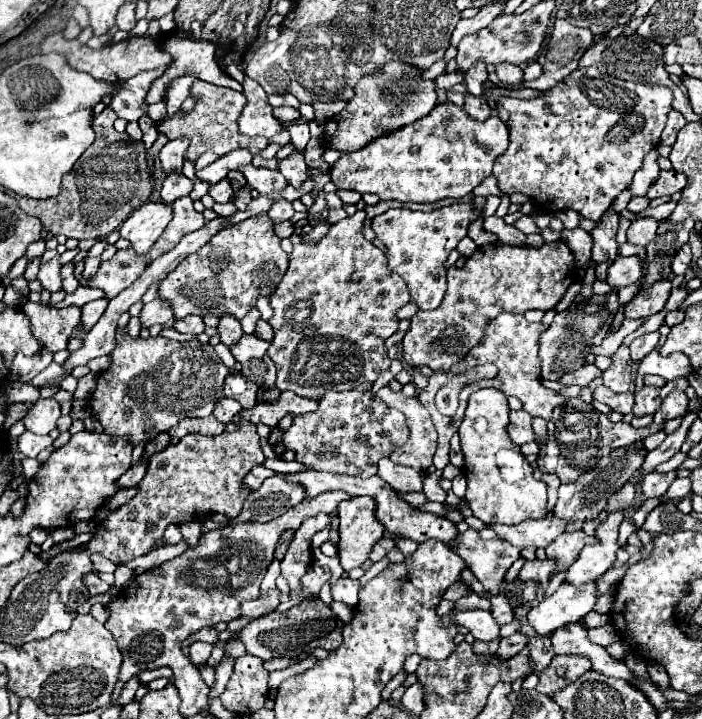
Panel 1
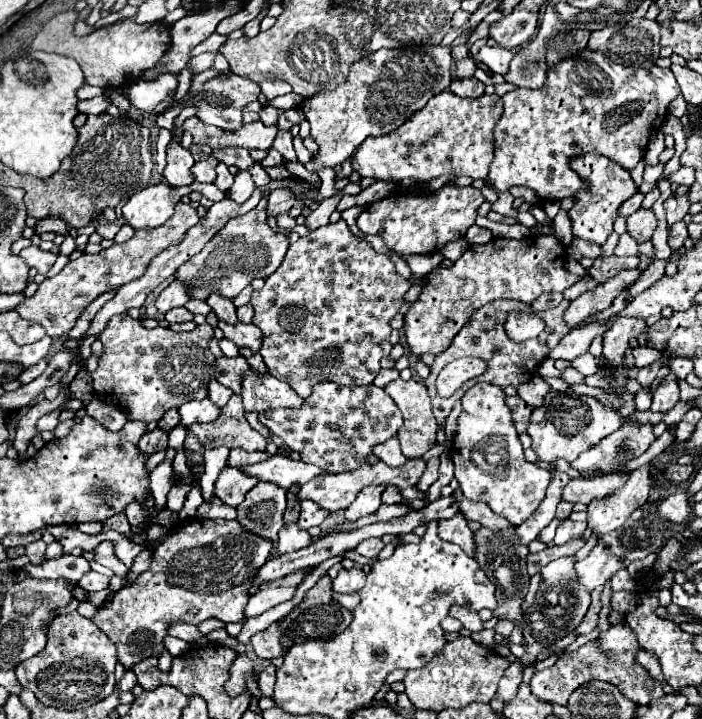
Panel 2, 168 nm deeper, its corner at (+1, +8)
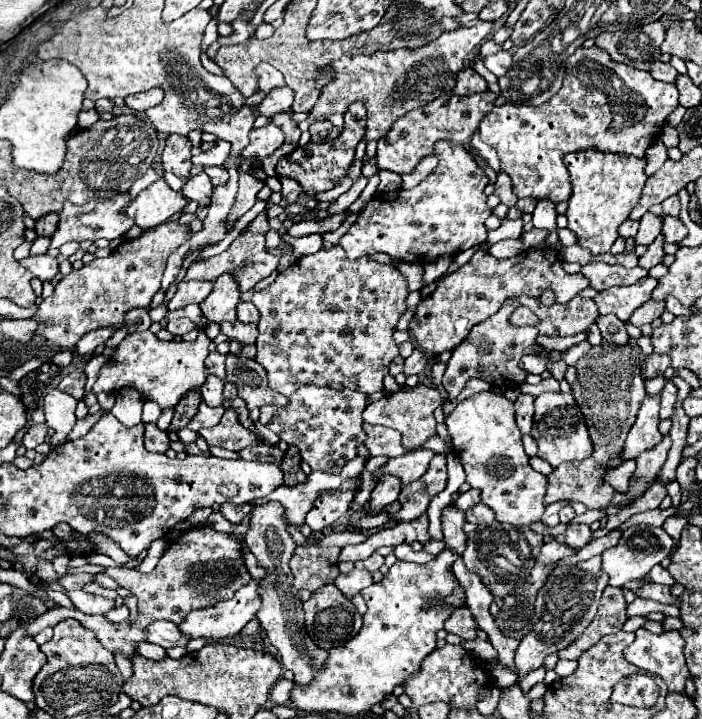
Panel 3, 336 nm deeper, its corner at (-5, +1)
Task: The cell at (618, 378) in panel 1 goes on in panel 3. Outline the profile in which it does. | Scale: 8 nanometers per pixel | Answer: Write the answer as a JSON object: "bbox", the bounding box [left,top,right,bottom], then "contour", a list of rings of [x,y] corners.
{"bbox":[630,301,664,327],"contour":[[[648,301],[648,303],[644,303],[642,307],[638,307],[636,311],[634,311],[634,315],[630,317],[630,323],[634,325],[634,327],[642,327],[642,325],[648,325],[648,323],[652,323],[656,317],[660,317],[662,313],[664,313],[664,303],[658,303],[658,301]]]}

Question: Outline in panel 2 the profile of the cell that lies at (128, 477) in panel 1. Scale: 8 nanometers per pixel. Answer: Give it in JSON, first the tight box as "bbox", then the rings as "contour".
{"bbox":[138,428,168,454],"contour":[[[156,428],[156,430],[152,430],[152,432],[146,432],[142,438],[140,438],[140,442],[138,442],[138,448],[142,450],[142,452],[146,452],[146,454],[154,454],[154,452],[158,452],[158,450],[166,450],[168,448],[168,432],[164,432],[164,430],[160,430],[160,428]]]}

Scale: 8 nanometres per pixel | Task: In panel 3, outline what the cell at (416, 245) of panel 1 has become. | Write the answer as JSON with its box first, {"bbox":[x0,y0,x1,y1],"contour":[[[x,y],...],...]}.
{"bbox":[340,141,492,263],"contour":[[[446,141],[436,143],[434,155],[438,157],[438,167],[418,187],[414,187],[410,191],[400,189],[400,191],[376,195],[360,211],[360,219],[340,239],[340,245],[344,247],[344,251],[350,259],[358,259],[362,255],[372,255],[372,253],[382,251],[382,253],[388,253],[390,257],[396,257],[406,263],[430,263],[442,255],[456,255],[460,249],[464,251],[464,249],[476,247],[486,239],[484,221],[492,213],[492,209],[486,205],[486,195],[484,195],[488,177],[484,175],[484,171],[480,171],[476,167],[476,163],[468,155],[468,151],[464,147],[458,147],[458,143],[446,143]]]}

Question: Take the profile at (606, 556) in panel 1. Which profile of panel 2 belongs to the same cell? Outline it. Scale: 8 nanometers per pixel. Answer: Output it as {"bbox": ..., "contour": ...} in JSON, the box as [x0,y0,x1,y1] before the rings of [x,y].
{"bbox":[588,464,652,536],"contour":[[[652,464],[636,468],[630,472],[628,482],[624,488],[620,488],[620,492],[612,492],[612,496],[588,504],[588,526],[594,530],[594,534],[604,536],[606,532],[616,530],[628,520],[634,510],[646,504],[652,488],[650,468]]]}

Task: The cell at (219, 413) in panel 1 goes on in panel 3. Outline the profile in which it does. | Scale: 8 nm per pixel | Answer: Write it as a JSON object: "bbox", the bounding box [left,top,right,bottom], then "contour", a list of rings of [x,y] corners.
{"bbox":[200,375,224,407],"contour":[[[210,375],[210,379],[206,379],[206,387],[202,387],[200,395],[210,407],[222,407],[224,405],[222,387],[224,387],[224,381],[214,377],[214,375]]]}

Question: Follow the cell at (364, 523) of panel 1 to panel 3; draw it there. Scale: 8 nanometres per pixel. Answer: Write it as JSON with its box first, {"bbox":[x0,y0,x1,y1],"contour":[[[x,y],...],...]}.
{"bbox":[368,477,400,515],"contour":[[[382,477],[368,499],[368,515],[378,515],[390,503],[398,499],[400,479],[398,477]]]}

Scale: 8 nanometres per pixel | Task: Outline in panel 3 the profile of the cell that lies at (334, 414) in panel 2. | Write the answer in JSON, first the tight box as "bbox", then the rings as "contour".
{"bbox":[260,387,370,475],"contour":[[[300,387],[286,407],[266,405],[260,409],[260,423],[274,431],[288,445],[298,447],[300,457],[314,469],[338,475],[342,467],[358,455],[358,445],[366,441],[362,413],[370,405],[370,397],[358,391],[334,391],[330,387]]]}

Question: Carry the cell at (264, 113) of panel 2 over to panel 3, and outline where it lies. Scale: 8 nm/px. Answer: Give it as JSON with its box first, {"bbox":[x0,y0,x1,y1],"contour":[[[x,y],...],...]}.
{"bbox":[258,87,292,117],"contour":[[[276,87],[258,105],[258,115],[274,117],[276,113],[288,113],[290,107],[292,107],[292,91],[288,87]]]}

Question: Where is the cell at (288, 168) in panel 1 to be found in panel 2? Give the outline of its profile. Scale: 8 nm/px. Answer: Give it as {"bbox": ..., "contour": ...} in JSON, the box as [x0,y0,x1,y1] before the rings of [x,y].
{"bbox":[272,130,298,162],"contour":[[[280,130],[280,132],[276,134],[276,140],[274,140],[272,148],[278,150],[284,160],[288,160],[288,162],[298,162],[296,152],[294,152],[294,146],[292,146],[292,134],[290,134],[290,132]]]}

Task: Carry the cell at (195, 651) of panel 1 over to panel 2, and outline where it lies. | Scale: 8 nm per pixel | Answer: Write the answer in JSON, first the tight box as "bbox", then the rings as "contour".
{"bbox":[168,624,200,642],"contour":[[[172,624],[172,628],[168,628],[168,634],[174,636],[174,638],[180,638],[180,640],[186,640],[186,642],[196,642],[200,638],[200,632],[196,626],[192,624]]]}

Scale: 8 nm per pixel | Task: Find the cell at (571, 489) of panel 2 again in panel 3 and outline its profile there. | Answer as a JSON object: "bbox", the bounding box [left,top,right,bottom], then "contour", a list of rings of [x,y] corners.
{"bbox":[542,501,570,527],"contour":[[[558,501],[558,503],[548,505],[548,507],[546,507],[546,511],[544,511],[544,515],[542,515],[542,523],[550,525],[550,527],[558,525],[558,523],[560,523],[558,513],[560,513],[560,509],[562,509],[562,507],[566,507],[566,505],[570,505],[570,501]]]}

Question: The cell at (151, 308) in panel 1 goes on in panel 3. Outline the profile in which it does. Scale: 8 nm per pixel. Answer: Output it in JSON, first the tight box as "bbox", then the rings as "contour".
{"bbox":[168,281,212,311],"contour":[[[184,281],[178,285],[176,295],[170,299],[168,311],[182,309],[190,303],[202,303],[210,291],[212,291],[212,283],[208,281]]]}

